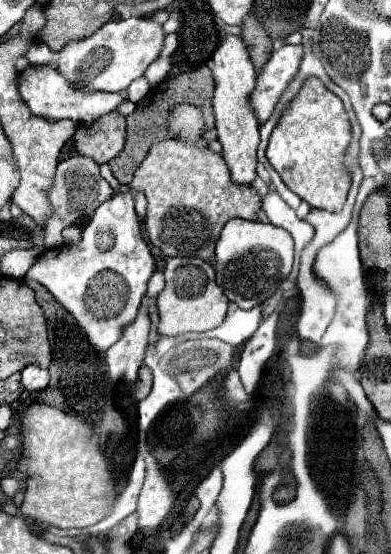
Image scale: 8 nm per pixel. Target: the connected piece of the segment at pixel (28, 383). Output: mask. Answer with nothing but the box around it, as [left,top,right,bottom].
[22,366,48,392]

